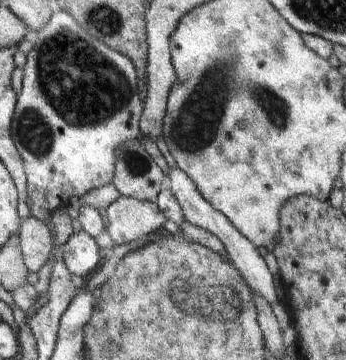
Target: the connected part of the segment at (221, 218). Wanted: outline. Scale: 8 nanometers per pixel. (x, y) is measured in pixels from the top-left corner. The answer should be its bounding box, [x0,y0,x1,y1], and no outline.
[165,167,279,305]

